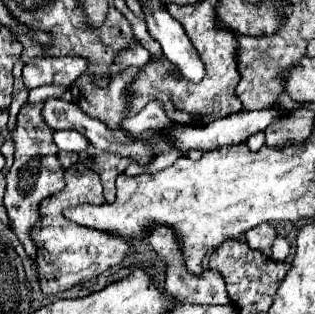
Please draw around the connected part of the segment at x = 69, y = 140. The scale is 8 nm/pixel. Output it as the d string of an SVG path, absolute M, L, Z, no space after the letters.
M54 131L54 143L62 151L74 151L74 153L84 153L88 149L88 141L78 133L78 131Z

